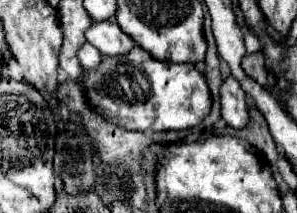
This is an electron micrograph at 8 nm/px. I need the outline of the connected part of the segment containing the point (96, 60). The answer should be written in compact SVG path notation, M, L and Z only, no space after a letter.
M83 44L79 50L79 62L85 70L97 70L101 64L103 56L101 52L97 52L97 48L93 48L91 44Z

